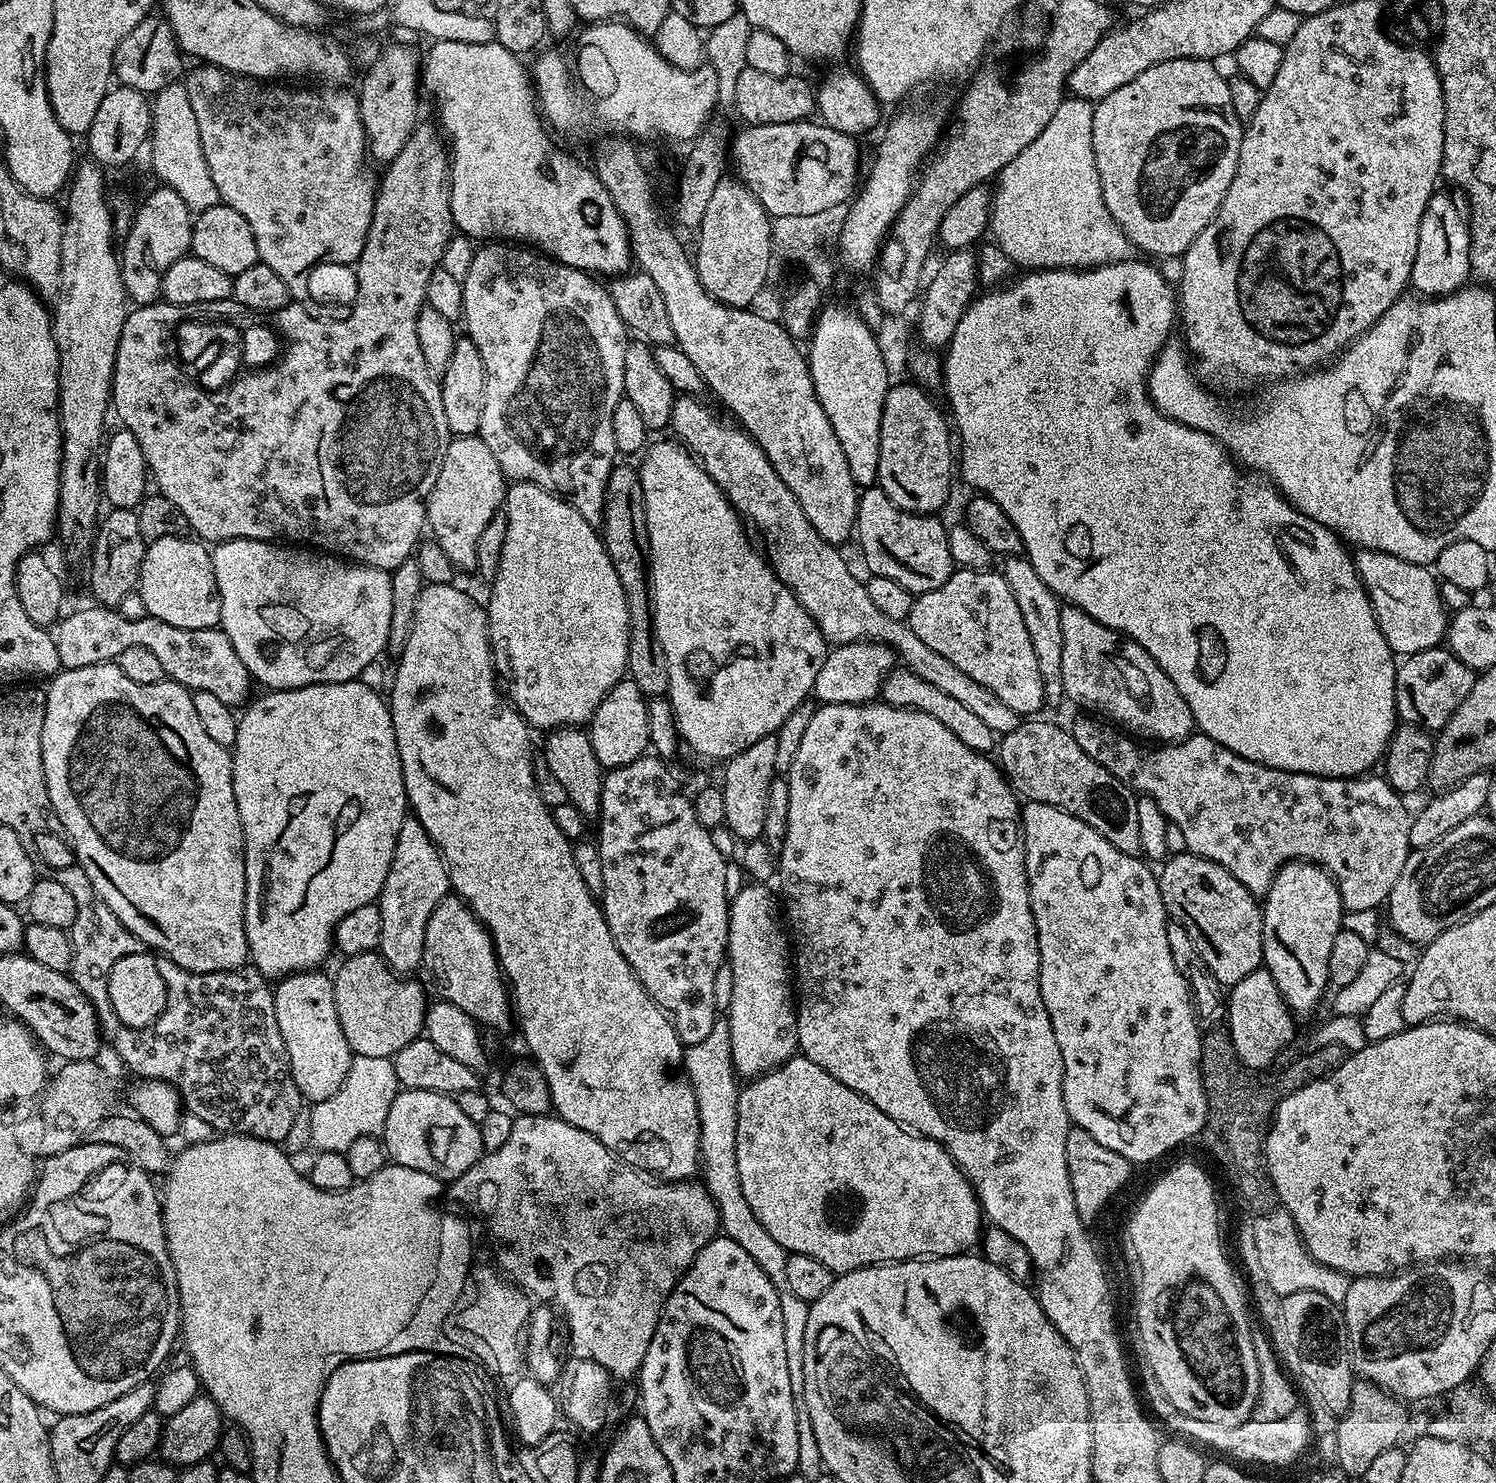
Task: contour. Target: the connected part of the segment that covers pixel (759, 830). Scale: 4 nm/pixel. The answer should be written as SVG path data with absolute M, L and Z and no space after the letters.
M770 735L766 738L758 738L754 746L746 746L746 750L734 754L723 765L722 799L726 802L724 824L733 832L737 841L759 840L764 835L766 798L770 798L770 782L777 775L774 768L776 757L776 737Z

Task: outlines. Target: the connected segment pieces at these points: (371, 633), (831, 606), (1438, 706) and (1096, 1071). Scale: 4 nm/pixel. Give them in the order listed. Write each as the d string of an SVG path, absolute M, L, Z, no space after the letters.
M222 540L211 549L212 565L216 590L220 594L219 627L230 638L234 650L238 650L238 658L246 662L246 670L253 681L265 684L268 690L287 690L305 688L311 684L341 684L347 680L363 677L363 672L379 658L388 647L390 634L390 610L392 609L392 578L380 568L371 568L365 564L349 562L335 554L321 554L316 550L305 550L300 546L285 546L280 542L267 540Z
M687 394L677 399L670 425L671 431L676 431L675 439L700 461L706 474L710 474L710 478L714 478L714 482L728 496L732 507L760 527L764 544L768 547L766 556L772 568L808 611L810 618L814 618L829 645L852 644L855 640L883 642L923 680L929 680L944 694L958 698L962 706L978 714L978 718L982 718L982 722L986 722L994 734L1017 728L1022 723L1021 713L1006 706L1006 702L1002 702L1002 698L998 698L998 694L986 686L974 682L970 674L962 674L962 670L958 670L950 658L942 658L938 650L930 650L930 646L926 646L926 642L922 642L922 638L918 638L918 634L914 634L905 621L886 618L886 614L882 614L882 610L870 602L865 581L859 580L848 569L840 553L843 551L837 545L826 542L810 524L810 518L806 518L802 506L798 506L798 498L794 498L786 482L778 478L764 451L743 428L732 422L727 424L702 401Z
M1444 646L1415 652L1413 656L1405 656L1399 661L1396 670L1396 715L1400 718L1408 718L1411 717L1408 715L1413 712L1417 716L1413 717L1423 727L1429 730L1439 730L1444 727L1444 724L1450 718L1450 714L1454 714L1454 710L1458 710L1462 698L1466 698L1466 694L1470 694L1476 677L1477 673L1470 666L1460 661L1452 651Z
M1028 800L1020 814L1020 827L1024 837L1024 865L1028 875L1030 910L1034 914L1034 926L1038 934L1042 1002L1046 1002L1046 1014L1050 1014L1050 1026L1054 1026L1058 1050L1062 1050L1062 1090L1069 1121L1075 1127L1086 1130L1090 1138L1098 1138L1098 1142L1102 1142L1106 1150L1122 1154L1122 1158L1132 1161L1133 1165L1148 1164L1151 1160L1166 1155L1171 1148L1186 1143L1191 1136L1199 1137L1208 1121L1208 1103L1200 1077L1202 1028L1196 1018L1192 993L1189 992L1188 984L1182 978L1178 966L1174 966L1174 958L1170 954L1170 941L1166 938L1170 917L1162 902L1157 873L1151 872L1148 869L1151 867L1139 855L1131 856L1118 850L1118 846L1106 842L1106 838L1102 838L1102 834L1098 834L1098 830L1094 830L1085 820L1074 818L1074 814L1058 806Z

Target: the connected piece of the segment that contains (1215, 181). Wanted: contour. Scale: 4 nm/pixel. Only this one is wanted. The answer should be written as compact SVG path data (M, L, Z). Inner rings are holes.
M1163 60L1160 64L1150 66L1134 78L1134 82L1126 82L1126 86L1118 86L1114 94L1102 98L1092 109L1092 149L1094 162L1098 170L1098 178L1102 186L1102 198L1106 202L1106 210L1118 222L1118 226L1126 234L1129 245L1141 248L1152 256L1183 257L1185 250L1206 230L1206 226L1215 218L1216 211L1222 206L1222 198L1226 198L1226 190L1230 190L1230 182L1234 178L1234 170L1240 157L1240 139L1244 137L1242 122L1238 114L1234 114L1234 106L1230 102L1230 86L1226 76L1216 69L1217 65L1210 60Z

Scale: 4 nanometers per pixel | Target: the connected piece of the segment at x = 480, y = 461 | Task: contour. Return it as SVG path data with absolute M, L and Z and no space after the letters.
M478 434L449 439L438 478L428 495L427 527L446 558L458 570L477 567L478 538L500 511L506 495L506 477L498 458Z

